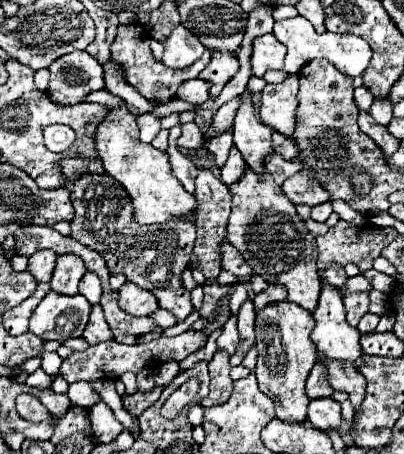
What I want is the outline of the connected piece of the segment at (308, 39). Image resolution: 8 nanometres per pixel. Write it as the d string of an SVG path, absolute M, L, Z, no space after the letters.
M296 16L296 18L288 18L288 20L280 20L274 24L274 36L288 48L286 60L284 60L284 70L298 74L304 66L304 62L316 60L316 58L326 58L328 62L332 62L342 74L356 78L362 76L372 50L368 46L368 42L364 42L360 36L352 36L352 34L332 34L332 32L324 32L324 34L316 34L314 27L306 18Z

